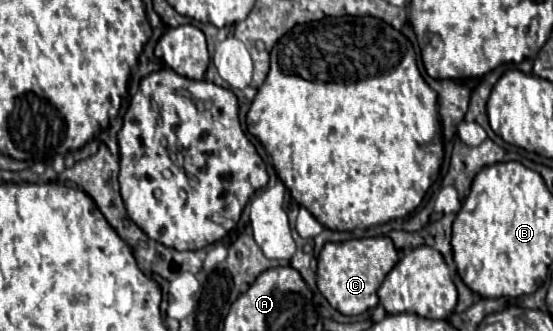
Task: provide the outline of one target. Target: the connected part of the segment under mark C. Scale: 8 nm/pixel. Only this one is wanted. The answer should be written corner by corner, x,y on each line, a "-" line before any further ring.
366,237
350,239
344,243
326,243
318,257
318,289
342,315
360,315
378,305
376,291
396,261
398,251
390,237

